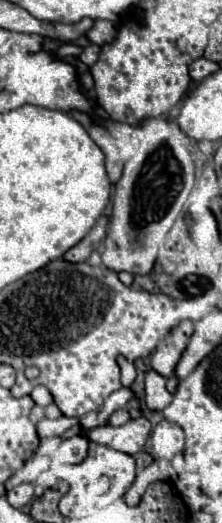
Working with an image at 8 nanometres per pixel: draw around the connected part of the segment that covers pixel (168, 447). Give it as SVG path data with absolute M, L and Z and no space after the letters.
M162 420L152 430L152 456L170 460L184 448L184 432L178 424Z

